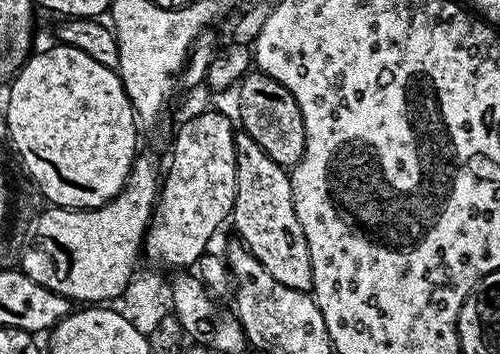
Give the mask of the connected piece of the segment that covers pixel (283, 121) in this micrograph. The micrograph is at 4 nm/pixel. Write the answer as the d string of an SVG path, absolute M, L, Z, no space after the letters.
M261 71L247 72L238 82L238 113L242 116L241 128L271 157L275 163L283 167L293 167L304 155L306 132L304 119L300 115L300 107L296 99L276 79L272 79Z

